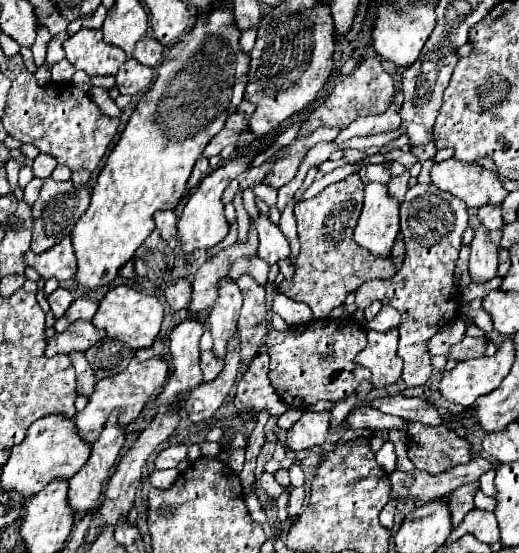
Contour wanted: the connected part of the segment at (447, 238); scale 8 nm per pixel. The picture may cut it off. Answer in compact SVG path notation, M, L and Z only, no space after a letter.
M418 184L406 192L406 198L400 206L400 232L406 242L406 256L402 268L386 280L368 280L356 290L356 308L366 310L374 300L380 300L384 306L392 306L401 314L401 327L397 354L404 361L402 380L406 386L420 386L430 378L432 366L430 356L426 352L426 340L434 336L446 322L458 316L456 308L460 306L460 296L456 296L454 288L454 266L458 260L458 252L462 248L462 234L468 228L468 208L450 192L442 192L434 188L434 184Z

